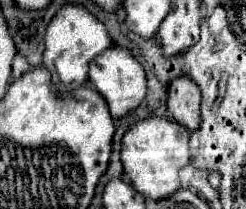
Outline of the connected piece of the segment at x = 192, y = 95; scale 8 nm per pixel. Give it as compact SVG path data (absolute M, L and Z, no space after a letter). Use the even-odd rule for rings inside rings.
M179 75L177 79L173 79L173 83L169 83L167 89L169 117L187 127L189 131L195 131L201 123L199 103L201 103L199 87L191 79L187 79L187 75Z

